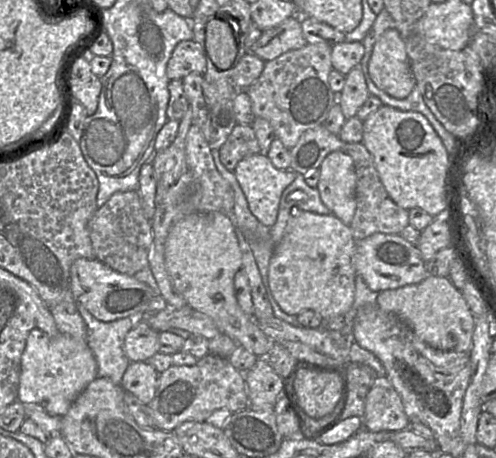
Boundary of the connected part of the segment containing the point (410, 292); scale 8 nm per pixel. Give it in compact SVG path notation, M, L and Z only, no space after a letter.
M430 275L423 281L378 292L377 305L401 319L429 346L454 352L469 352L475 318L462 293L447 277Z

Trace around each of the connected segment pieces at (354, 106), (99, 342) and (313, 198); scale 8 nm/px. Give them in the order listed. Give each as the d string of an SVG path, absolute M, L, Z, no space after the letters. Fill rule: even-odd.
M354 67L345 75L345 84L337 95L337 102L346 119L355 117L370 92L367 88L362 67Z
M79 303L76 307L85 322L87 343L97 361L97 377L106 377L114 384L120 384L131 362L123 349L124 340L136 325L136 319L125 317L106 322L95 318Z
M296 173L294 181L282 193L277 220L271 227L271 235L276 243L283 237L287 222L292 216L292 207L317 214L332 214L322 202L318 189L310 187L305 182L304 176Z

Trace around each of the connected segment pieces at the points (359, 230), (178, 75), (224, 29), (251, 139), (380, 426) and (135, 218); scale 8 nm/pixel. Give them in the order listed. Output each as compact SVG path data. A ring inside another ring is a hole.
M347 142L341 149L353 159L356 173L356 209L349 227L356 241L374 233L396 234L409 224L408 211L396 204L384 188L376 170L372 154L361 143Z
M194 40L177 43L166 66L169 80L181 80L190 73L203 75L205 70L205 56L201 52L200 45Z
M210 19L205 27L205 49L219 70L228 70L235 61L238 45L226 20Z
M237 124L219 148L222 164L233 172L243 158L261 152L258 140L251 125Z
M378 376L365 401L363 428L378 431L400 431L410 427L402 400L386 376Z
M137 190L114 193L102 207L97 208L88 223L88 229L95 258L111 269L134 276L149 268L148 255L153 232Z

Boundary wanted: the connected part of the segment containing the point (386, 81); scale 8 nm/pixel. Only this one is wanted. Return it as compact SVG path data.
M387 29L376 41L368 72L373 83L393 98L404 99L411 93L416 81L398 30Z

